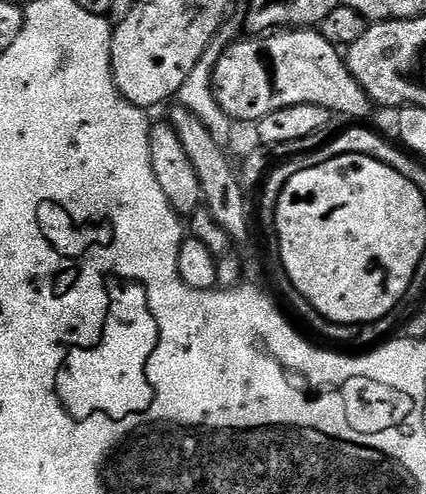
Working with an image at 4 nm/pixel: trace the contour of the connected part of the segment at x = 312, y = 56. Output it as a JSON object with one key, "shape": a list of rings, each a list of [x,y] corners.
{"shape":[[[278,30],[257,38],[239,39],[230,45],[215,65],[212,81],[215,98],[234,122],[256,122],[268,114],[276,114],[276,110],[284,110],[284,106],[301,104],[315,104],[328,109],[331,114],[338,115],[339,112],[342,116],[366,116],[372,109],[370,95],[350,73],[343,53],[318,30]]]}

